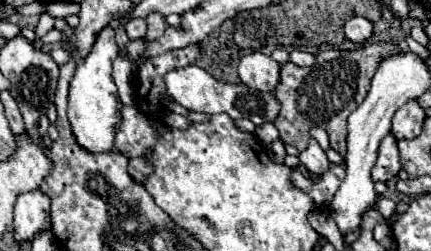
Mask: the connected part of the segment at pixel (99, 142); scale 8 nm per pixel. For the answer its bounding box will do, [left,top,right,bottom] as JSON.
[69,26,123,154]

